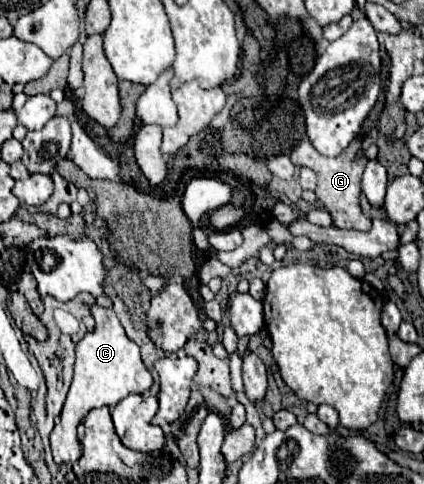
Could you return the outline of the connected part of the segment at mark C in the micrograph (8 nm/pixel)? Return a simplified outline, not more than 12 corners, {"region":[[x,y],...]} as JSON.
{"region":[[115,311],[75,347],[71,389],[51,433],[55,463],[81,457],[77,427],[153,385]]}

